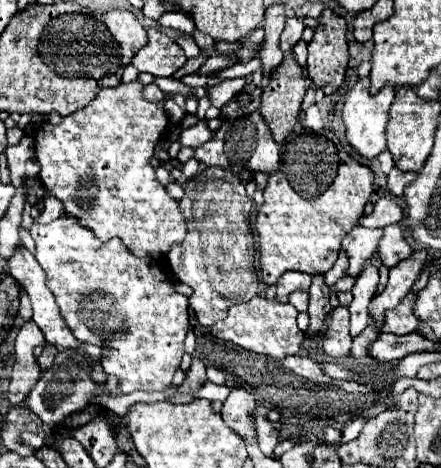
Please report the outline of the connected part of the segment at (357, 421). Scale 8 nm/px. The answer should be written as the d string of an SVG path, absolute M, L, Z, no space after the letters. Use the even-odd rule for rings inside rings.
M354 417L344 429L342 429L342 443L348 443L348 441L352 441L352 439L356 439L358 437L358 433L362 431L362 427L366 425L366 417Z

